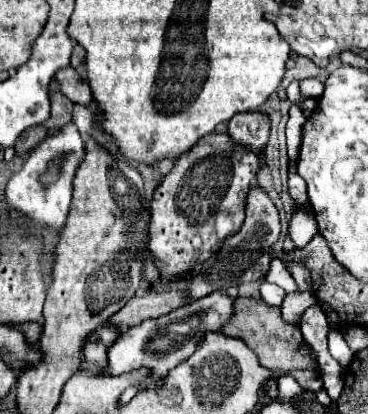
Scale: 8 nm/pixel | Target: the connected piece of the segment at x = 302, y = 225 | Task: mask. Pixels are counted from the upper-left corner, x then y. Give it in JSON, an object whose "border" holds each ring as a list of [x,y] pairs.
{"border":[[[294,204],[288,234],[290,234],[296,248],[306,246],[310,242],[310,238],[314,238],[318,234],[316,222],[314,222],[314,212],[310,210],[308,204],[306,206],[304,204]]]}

